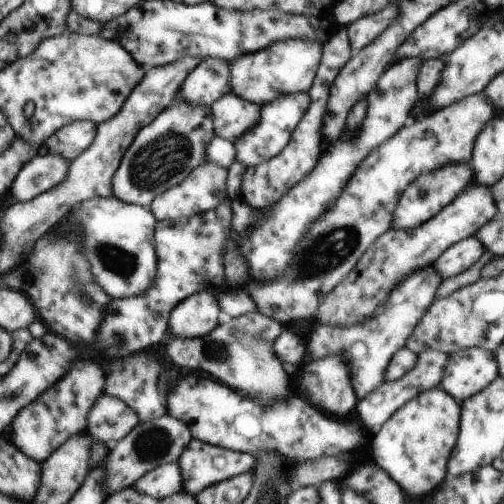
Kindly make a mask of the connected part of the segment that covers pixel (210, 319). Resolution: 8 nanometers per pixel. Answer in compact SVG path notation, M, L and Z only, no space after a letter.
M199 292L187 296L169 314L169 333L178 338L193 339L211 333L218 324L220 307L214 294Z

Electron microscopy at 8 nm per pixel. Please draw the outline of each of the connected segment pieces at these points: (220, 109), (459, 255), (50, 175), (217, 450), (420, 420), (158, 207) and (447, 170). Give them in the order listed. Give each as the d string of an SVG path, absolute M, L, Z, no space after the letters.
M230 92L211 104L210 108L213 112L216 136L235 144L241 136L258 124L262 107Z
M476 236L466 237L447 248L432 265L442 280L468 270L480 260L485 248Z
M48 154L31 158L16 175L12 195L18 202L32 200L62 182L69 171L69 163Z
M193 438L182 451L177 463L181 468L183 490L195 497L209 486L218 484L239 474L251 472L255 458L248 453L231 451Z
M440 386L421 392L416 398L394 412L382 425L382 428L379 428L378 434L371 436L369 446L372 448L372 458L374 458L372 462L376 462L376 465L387 472L408 496L412 496L412 498L431 496L432 490L438 488L442 484L442 480L446 478L446 464L448 464L450 452L454 450L454 444L456 444L460 421L461 403L454 400L450 393Z
M205 161L203 165L198 165L187 177L177 185L166 190L162 194L159 194L149 206L149 210L156 217L157 221L163 220L176 220L181 218L190 218L196 216L198 213L215 209L220 203L226 203L228 200L232 201L229 193L227 192L227 168L220 166L219 164Z
M450 163L436 171L420 175L410 186L406 187L400 202L394 211L394 226L396 228L414 228L438 214L448 206L468 185L474 182L471 163Z

